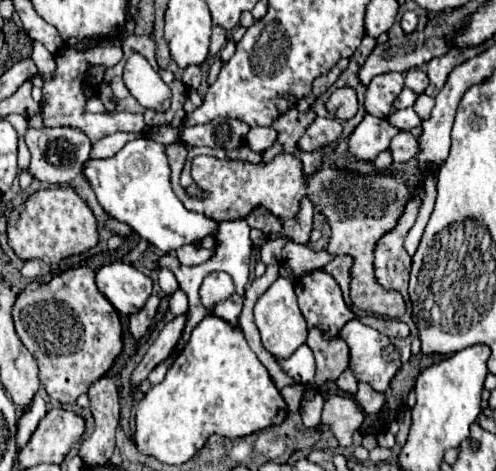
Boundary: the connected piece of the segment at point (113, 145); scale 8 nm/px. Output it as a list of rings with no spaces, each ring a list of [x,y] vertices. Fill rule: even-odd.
[[[116,132],[116,134],[104,136],[102,140],[98,140],[98,142],[92,146],[90,158],[110,158],[110,156],[114,156],[126,142],[130,142],[130,140],[136,138],[136,136],[140,136],[140,134],[134,134],[134,132]]]

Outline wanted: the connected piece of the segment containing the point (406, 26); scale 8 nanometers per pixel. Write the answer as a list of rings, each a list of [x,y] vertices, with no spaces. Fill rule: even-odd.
[[[404,12],[404,14],[402,14],[402,20],[400,20],[400,26],[402,26],[402,30],[404,30],[406,34],[414,32],[416,26],[418,26],[418,16],[416,16],[414,12]]]

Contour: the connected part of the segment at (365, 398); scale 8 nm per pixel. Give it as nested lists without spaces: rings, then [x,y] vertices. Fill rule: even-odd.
[[[360,382],[358,384],[358,390],[354,392],[354,400],[360,404],[360,408],[366,414],[376,414],[382,408],[382,404],[384,404],[384,394],[372,390],[370,384]]]

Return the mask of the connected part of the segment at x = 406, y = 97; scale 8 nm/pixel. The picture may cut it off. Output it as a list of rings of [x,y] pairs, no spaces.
[[[404,88],[404,90],[398,94],[398,98],[394,100],[394,106],[396,106],[396,108],[408,108],[408,106],[412,106],[412,104],[416,102],[416,98],[418,98],[416,92],[412,92],[410,88]]]

